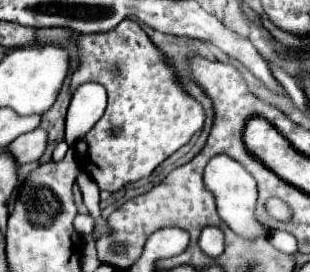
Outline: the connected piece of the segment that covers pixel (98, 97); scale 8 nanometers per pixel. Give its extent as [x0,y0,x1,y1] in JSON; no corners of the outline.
[66,82,106,146]

